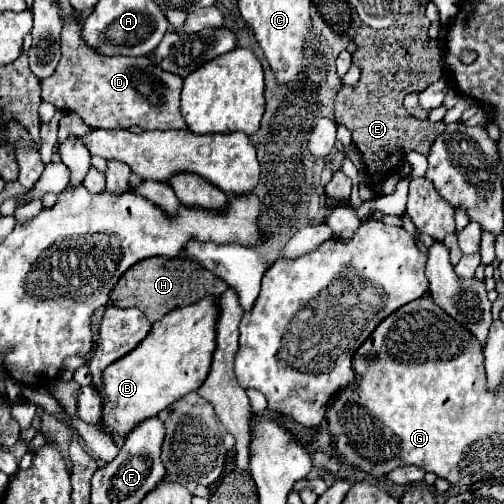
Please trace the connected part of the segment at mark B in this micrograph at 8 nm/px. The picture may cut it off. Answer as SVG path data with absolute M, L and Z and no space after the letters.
M211 295L195 305L173 309L161 321L153 323L151 333L143 339L139 349L133 349L105 369L105 389L101 393L103 423L125 437L137 423L159 415L179 397L199 389L209 373L211 357L217 347L217 315L217 297Z

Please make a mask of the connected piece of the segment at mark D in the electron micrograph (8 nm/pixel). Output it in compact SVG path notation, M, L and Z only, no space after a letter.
M57 1L57 7L59 7L61 21L63 21L63 29L61 29L61 61L57 65L57 71L51 77L47 77L47 79L41 81L41 99L43 101L53 103L61 111L73 111L73 113L77 113L93 129L129 129L131 125L139 125L143 131L151 131L151 129L161 129L161 131L165 131L165 129L187 129L185 119L183 119L183 115L179 111L179 97L181 97L181 89L183 89L183 79L179 75L165 75L165 71L151 61L151 55L147 55L147 57L101 57L101 53L95 53L95 49L87 49L87 45L83 45L83 39L81 39L83 23L79 19L67 17L63 13L59 1Z

